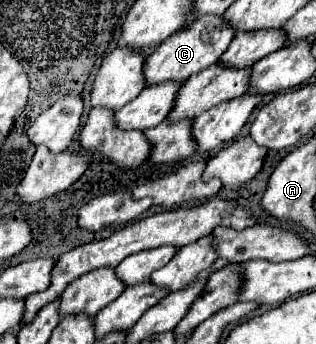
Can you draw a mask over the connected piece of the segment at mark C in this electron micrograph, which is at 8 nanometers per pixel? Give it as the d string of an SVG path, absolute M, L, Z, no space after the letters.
M200 17L192 27L174 33L160 47L156 47L154 53L146 57L144 69L142 69L146 87L160 85L166 81L176 81L176 83L188 81L188 77L200 73L208 65L214 65L220 53L224 53L224 49L230 45L232 37L234 37L234 31L224 25L222 17Z

